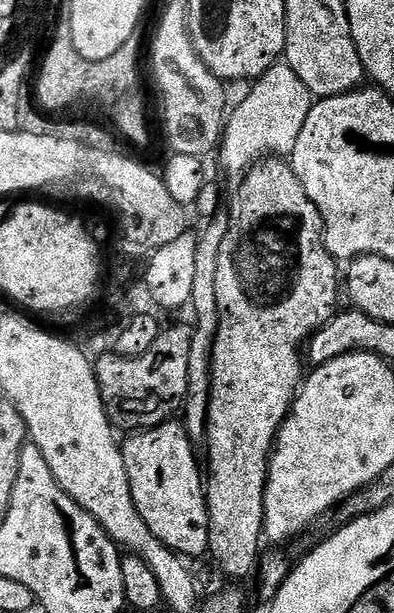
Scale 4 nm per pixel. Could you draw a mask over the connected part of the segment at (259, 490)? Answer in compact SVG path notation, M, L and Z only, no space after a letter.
M264 159L257 165L252 165L247 170L243 181L239 185L239 190L235 193L235 202L229 205L231 211L231 226L229 227L229 235L225 235L225 243L221 243L221 255L217 255L217 311L219 312L219 326L217 327L217 335L213 343L213 359L211 360L211 398L209 399L209 419L207 420L207 440L205 442L205 450L207 449L207 461L205 457L205 492L207 495L207 510L209 511L209 543L207 544L209 550L209 557L219 564L219 569L227 577L247 577L256 572L259 568L259 559L261 556L261 548L259 544L264 544L265 538L263 536L263 519L265 517L265 487L267 486L267 468L271 462L271 450L275 443L275 437L279 433L280 427L283 425L283 420L291 413L295 404L295 397L298 395L299 390L305 380L305 357L301 350L304 348L305 342L311 338L315 332L321 327L325 327L336 315L339 305L339 293L341 297L341 269L337 264L331 252L327 250L326 243L323 242L323 220L317 211L317 207L313 203L313 199L309 199L309 195L305 195L305 187L301 187L301 183L297 179L297 175L292 171L290 164L283 159Z

